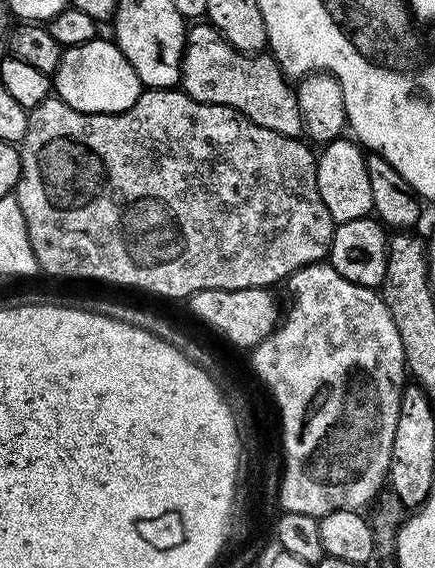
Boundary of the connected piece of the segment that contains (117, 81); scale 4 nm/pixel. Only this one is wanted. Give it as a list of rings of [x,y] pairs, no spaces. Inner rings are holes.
[[[98,37],[78,47],[66,47],[61,52],[57,72],[51,76],[56,98],[62,99],[71,109],[88,115],[118,115],[131,109],[141,96],[143,84],[135,69],[123,57],[116,42]]]

